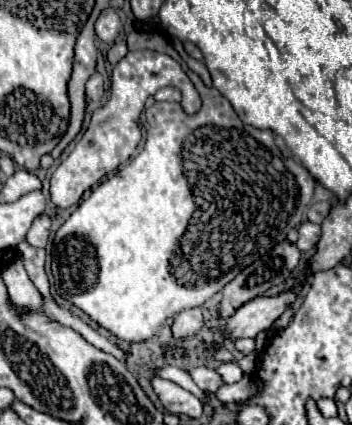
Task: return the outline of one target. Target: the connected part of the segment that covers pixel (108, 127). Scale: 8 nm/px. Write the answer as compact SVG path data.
M131 51L127 53L115 67L111 73L111 97L105 105L101 105L99 109L95 109L95 113L91 115L91 123L87 127L87 131L83 133L81 141L75 145L75 149L69 153L67 159L63 159L55 173L51 175L51 201L57 207L73 207L79 203L81 195L91 189L93 185L97 185L109 171L115 171L123 161L127 161L135 147L139 145L142 134L137 121L139 115L143 111L143 103L149 95L153 95L157 89L173 85L177 89L181 89L183 99L181 105L187 113L197 113L201 107L201 97L195 91L193 83L189 81L189 77L185 75L185 71L181 69L181 65L171 59L165 53L157 53L157 51Z

